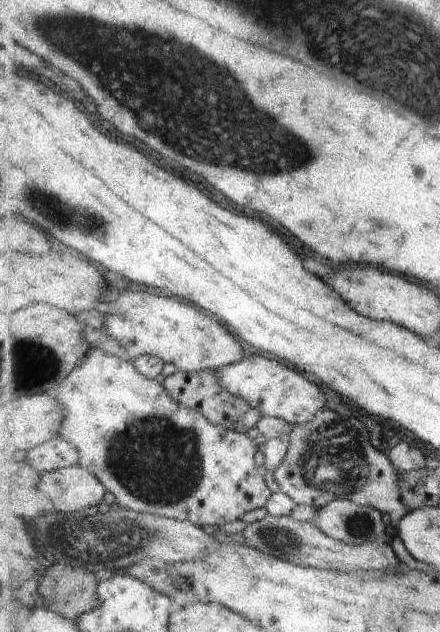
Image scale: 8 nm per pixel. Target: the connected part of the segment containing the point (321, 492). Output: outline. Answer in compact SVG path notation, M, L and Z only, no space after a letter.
M327 410L313 421L295 425L290 437L287 461L273 474L280 491L291 495L299 504L322 508L331 505L333 500L355 501L388 513L397 529L400 521L412 511L410 505L401 500L401 489L397 486L401 472L389 454L373 446L365 423L357 419L335 421L331 410Z

